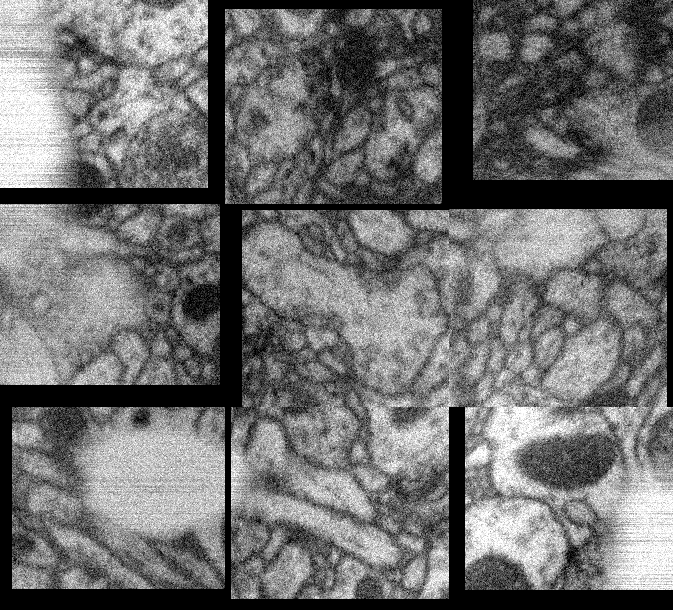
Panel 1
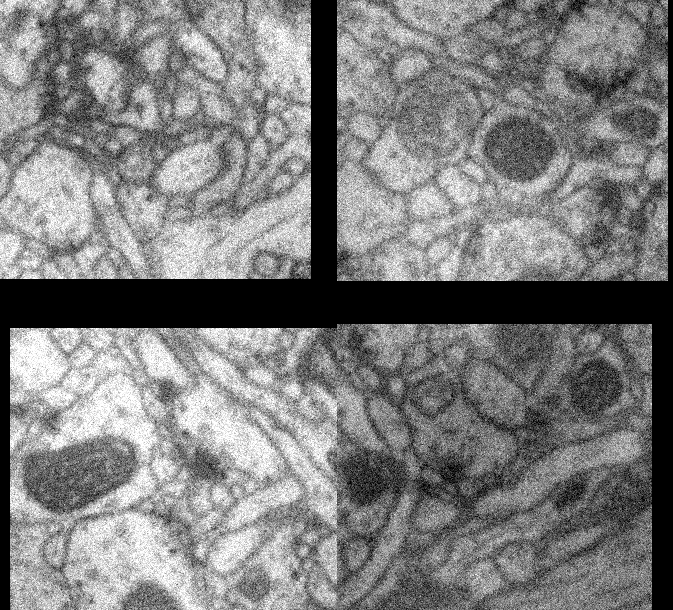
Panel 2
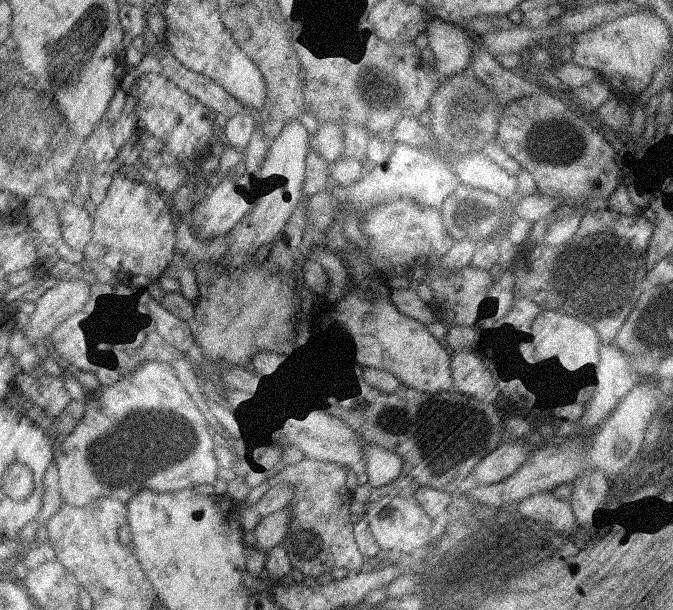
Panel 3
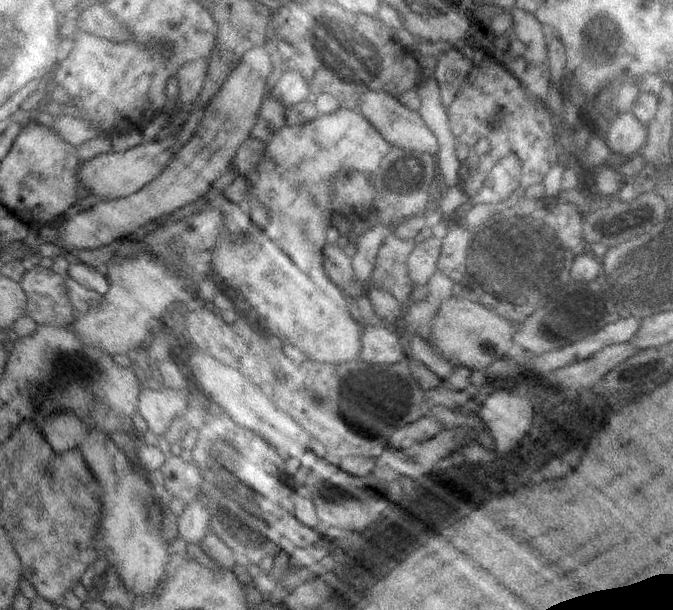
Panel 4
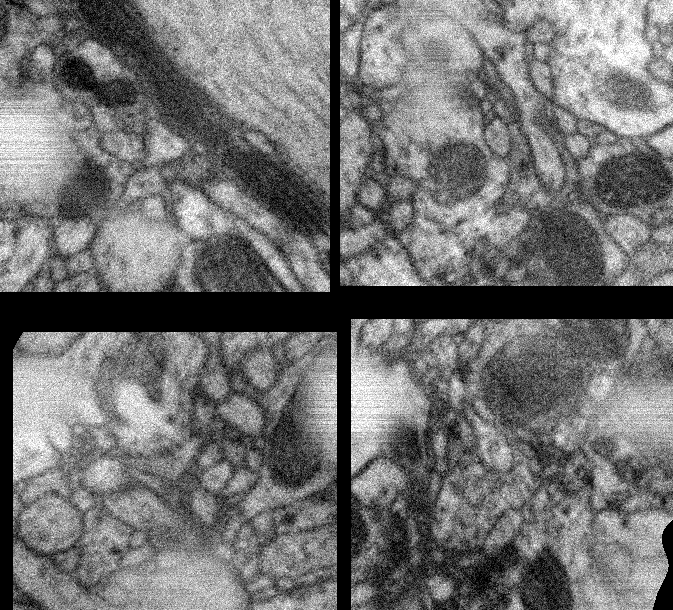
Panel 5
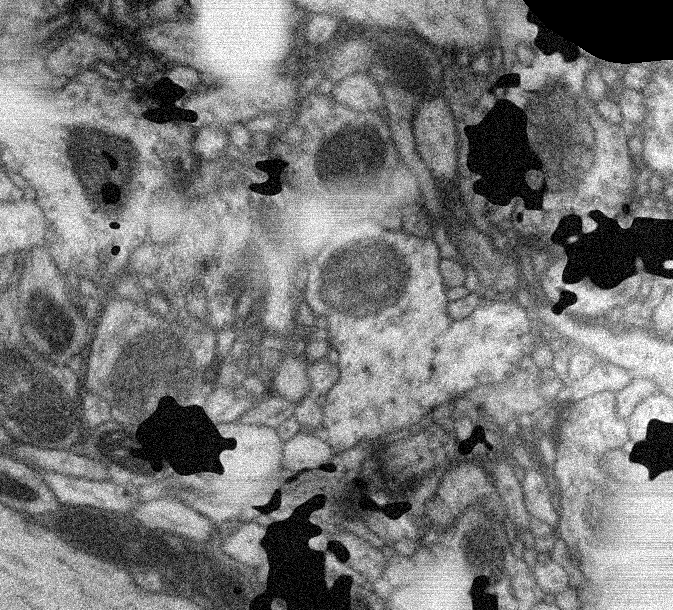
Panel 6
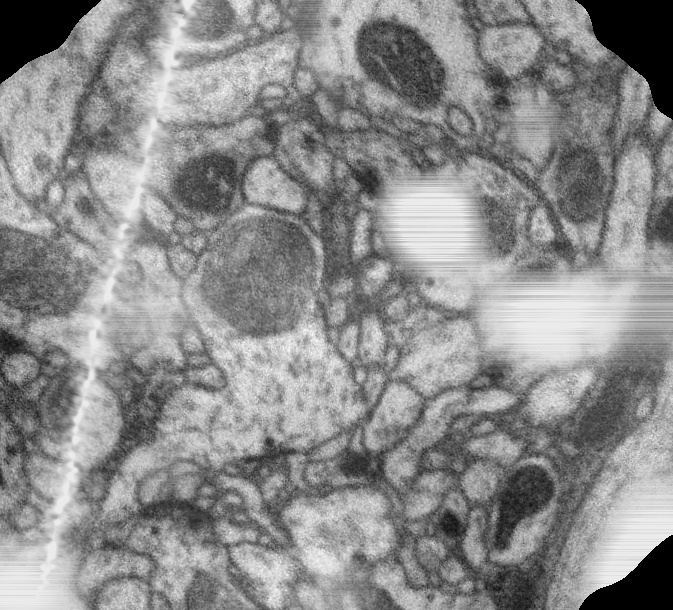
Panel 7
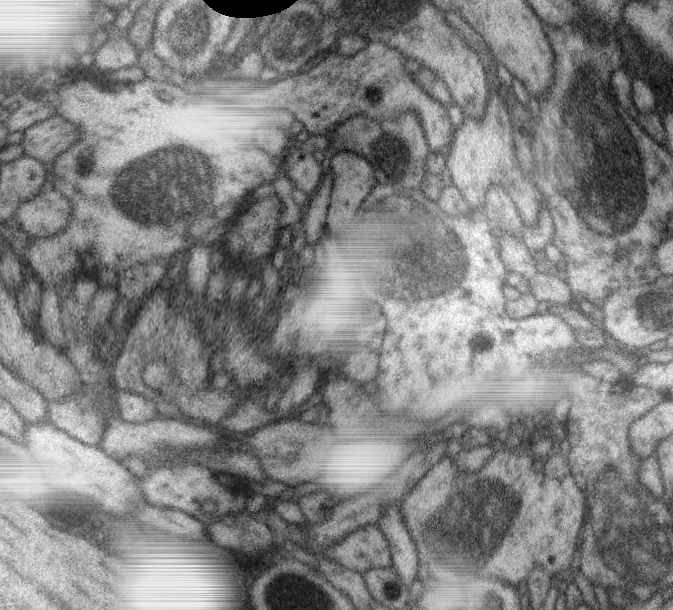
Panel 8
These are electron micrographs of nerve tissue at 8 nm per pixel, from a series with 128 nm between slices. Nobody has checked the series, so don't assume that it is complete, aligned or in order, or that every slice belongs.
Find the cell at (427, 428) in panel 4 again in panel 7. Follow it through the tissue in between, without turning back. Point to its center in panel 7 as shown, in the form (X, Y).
(478, 481)

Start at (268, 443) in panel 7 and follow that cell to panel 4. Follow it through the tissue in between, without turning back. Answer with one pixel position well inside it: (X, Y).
(276, 280)

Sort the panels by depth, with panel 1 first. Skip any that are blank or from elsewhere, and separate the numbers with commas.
1, 2, 3, 4, 5, 6, 7, 8

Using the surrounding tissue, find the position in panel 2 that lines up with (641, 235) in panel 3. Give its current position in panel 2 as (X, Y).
(579, 260)

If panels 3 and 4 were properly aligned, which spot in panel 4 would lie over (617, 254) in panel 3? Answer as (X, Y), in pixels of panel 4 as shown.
(540, 244)

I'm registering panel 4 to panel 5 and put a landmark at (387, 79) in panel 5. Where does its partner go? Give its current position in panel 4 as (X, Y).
(43, 130)

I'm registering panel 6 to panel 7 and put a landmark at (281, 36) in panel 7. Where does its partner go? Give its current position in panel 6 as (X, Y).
(193, 94)

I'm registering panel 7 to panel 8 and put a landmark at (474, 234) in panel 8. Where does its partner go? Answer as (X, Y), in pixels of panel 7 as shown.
(185, 290)

